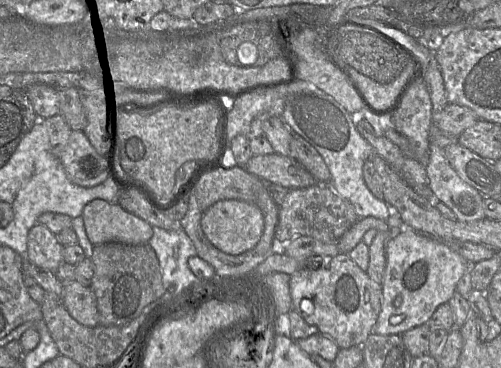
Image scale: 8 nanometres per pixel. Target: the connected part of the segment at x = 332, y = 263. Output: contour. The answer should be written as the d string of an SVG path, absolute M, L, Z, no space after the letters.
M339 253L319 268L300 268L290 275L292 309L318 328L340 349L362 346L373 333L382 305L382 286L374 282L348 254Z

